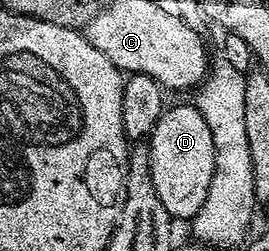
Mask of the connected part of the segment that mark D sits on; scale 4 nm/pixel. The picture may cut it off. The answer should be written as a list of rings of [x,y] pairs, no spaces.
[[[182,103],[179,107],[167,106],[162,112],[160,121],[156,121],[156,129],[150,134],[150,164],[152,165],[152,182],[156,185],[156,193],[160,197],[164,209],[175,220],[193,220],[196,213],[204,205],[204,197],[208,197],[208,185],[212,185],[214,172],[214,146],[212,132],[208,129],[208,121],[198,112],[197,106]]]

